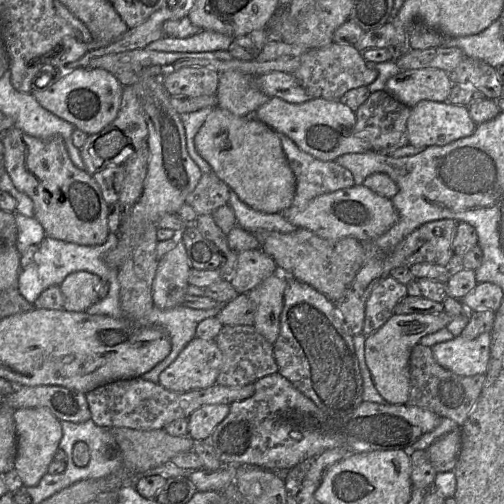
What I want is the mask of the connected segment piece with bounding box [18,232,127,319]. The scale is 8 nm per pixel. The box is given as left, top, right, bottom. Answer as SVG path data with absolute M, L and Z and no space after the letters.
M110 232L107 240L101 245L80 245L46 236L39 244L33 261L26 268L22 268L18 290L28 302L33 304L45 289L54 285L60 286L70 273L87 271L99 276L109 284L107 296L90 306L87 313L116 319L127 317L120 307L120 286L117 281L119 269L109 267L104 261L105 254L114 249L117 244L118 234L114 232Z

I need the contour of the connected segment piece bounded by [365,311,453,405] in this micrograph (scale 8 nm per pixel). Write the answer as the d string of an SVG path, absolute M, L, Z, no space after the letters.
M445 311L435 315L393 314L382 327L366 336L366 364L377 391L388 404L407 405L410 390L409 359L411 350L419 344L422 337L445 328L452 320L453 317Z

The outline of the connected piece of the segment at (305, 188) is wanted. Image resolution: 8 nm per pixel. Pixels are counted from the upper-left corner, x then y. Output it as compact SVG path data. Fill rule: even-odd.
M282 133L278 134L280 136L283 151L296 179L296 190L293 202L290 207L282 211L282 215L285 219L289 219L295 214L303 211L317 196L355 185L353 174L348 169L340 166L335 161L319 160L301 150L294 141L286 135Z

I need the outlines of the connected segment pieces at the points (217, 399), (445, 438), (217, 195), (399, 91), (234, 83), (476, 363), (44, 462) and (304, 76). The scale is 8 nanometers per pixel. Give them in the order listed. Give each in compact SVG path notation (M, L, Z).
M142 377L117 380L100 386L88 393L86 399L91 413L91 421L107 428L126 427L135 430L149 431L164 429L172 421L189 418L189 416L205 405L228 404L242 401L253 396L254 384L241 387L226 387L214 384L205 389L192 390L185 393L170 391Z
M460 427L441 436L427 448L429 460L437 473L454 471L461 446Z
M213 171L203 174L194 190L187 196L188 203L196 214L212 214L219 207L228 204L230 188Z
M441 69L403 70L386 82L385 91L398 101L413 108L420 101L447 102L454 81Z
M233 70L221 72L217 107L242 117L253 114L270 98L255 86L255 77Z
M491 333L475 339L455 336L431 347L437 363L459 376L486 374L490 359Z
M44 407L16 410L13 418L17 437L15 469L22 478L24 487L36 486L48 474L48 467L54 461L63 436L61 421Z
M333 41L324 47L308 49L293 74L312 98L339 100L351 89L367 87L375 81L378 71L370 67L357 48Z

